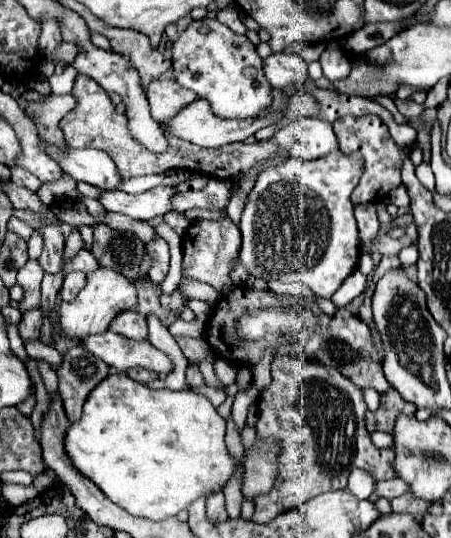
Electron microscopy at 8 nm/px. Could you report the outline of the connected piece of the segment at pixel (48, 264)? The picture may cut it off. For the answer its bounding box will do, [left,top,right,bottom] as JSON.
[37,223,63,273]

